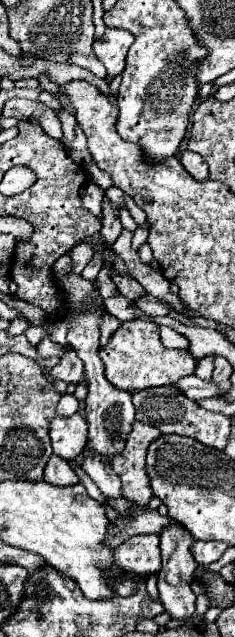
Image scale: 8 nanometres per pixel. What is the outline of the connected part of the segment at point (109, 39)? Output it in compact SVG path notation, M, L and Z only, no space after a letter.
M106 27L106 33L94 41L92 45L94 55L104 63L108 77L116 77L118 73L124 71L126 53L132 41L134 41L134 35L130 31L114 29L114 27Z

